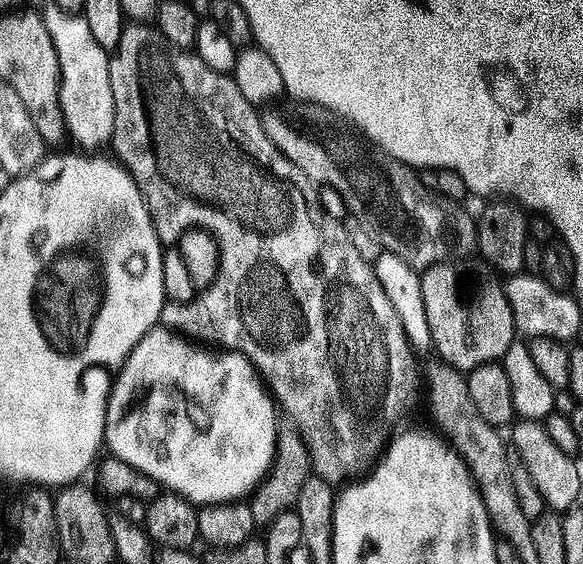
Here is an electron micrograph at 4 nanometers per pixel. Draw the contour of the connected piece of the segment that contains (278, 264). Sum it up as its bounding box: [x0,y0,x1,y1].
[111,22,419,485]

